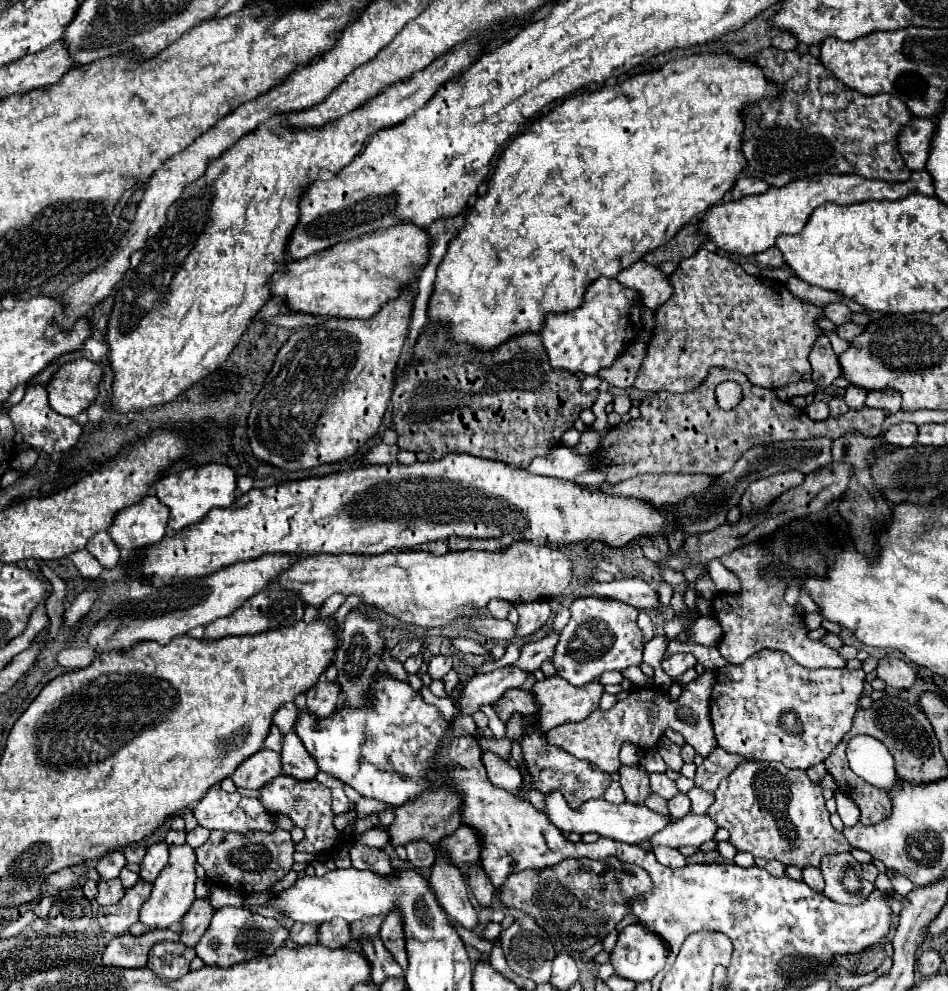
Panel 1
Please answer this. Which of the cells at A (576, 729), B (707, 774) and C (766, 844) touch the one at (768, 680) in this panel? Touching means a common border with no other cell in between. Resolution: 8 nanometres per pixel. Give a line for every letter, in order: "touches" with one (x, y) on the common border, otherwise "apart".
A: touches (709, 709)
B: touches (733, 753)
C: touches (780, 763)

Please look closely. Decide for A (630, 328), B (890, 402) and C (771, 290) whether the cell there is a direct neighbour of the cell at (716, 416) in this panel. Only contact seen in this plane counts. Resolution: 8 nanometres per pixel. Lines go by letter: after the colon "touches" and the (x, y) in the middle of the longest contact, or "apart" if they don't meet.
A: apart
B: touches (877, 408)
C: touches (706, 378)

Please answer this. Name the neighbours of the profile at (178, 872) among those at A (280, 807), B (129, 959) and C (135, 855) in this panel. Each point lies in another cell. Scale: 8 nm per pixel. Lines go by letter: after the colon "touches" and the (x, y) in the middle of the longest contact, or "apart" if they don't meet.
A: apart
B: touches (159, 929)
C: apart

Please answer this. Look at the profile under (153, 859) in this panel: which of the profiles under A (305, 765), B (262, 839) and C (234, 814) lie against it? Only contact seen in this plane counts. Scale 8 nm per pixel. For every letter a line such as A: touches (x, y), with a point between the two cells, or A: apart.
A: apart
B: apart
C: apart

